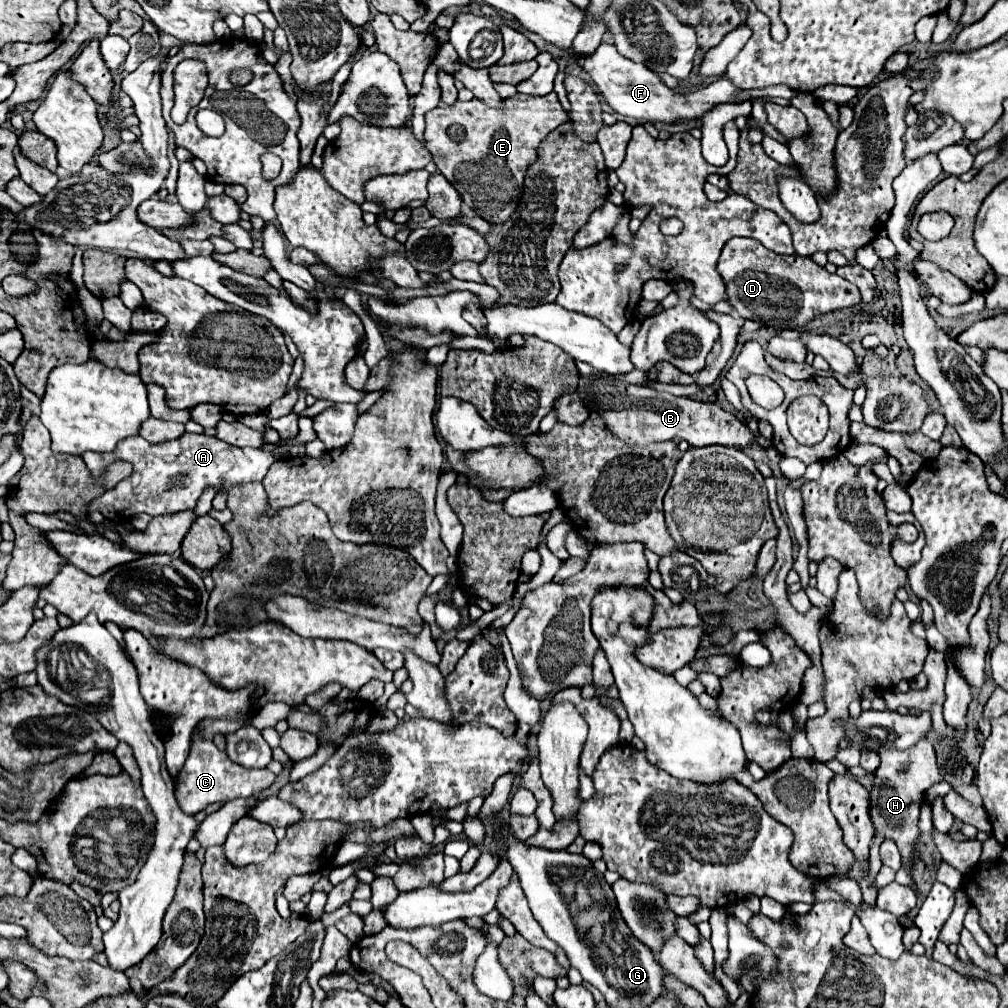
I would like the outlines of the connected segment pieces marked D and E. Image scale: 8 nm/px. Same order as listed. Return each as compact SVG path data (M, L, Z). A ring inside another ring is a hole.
M729 239L721 251L717 269L727 285L727 301L733 309L743 319L753 319L777 329L797 329L817 315L861 303L859 289L837 277L837 273L827 273L809 257L777 255L755 239Z
M555 91L547 97L517 93L505 99L503 107L503 111L489 109L479 99L457 101L453 107L441 101L425 115L425 147L437 171L457 189L465 205L493 225L507 221L513 213L513 205L523 191L527 165L537 159L539 141L569 119Z

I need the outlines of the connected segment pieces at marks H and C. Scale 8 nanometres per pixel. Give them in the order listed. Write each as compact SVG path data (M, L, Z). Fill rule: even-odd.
M921 739L913 747L899 751L899 749L881 749L881 765L875 773L875 787L871 791L871 819L877 833L883 833L887 839L893 839L901 851L903 857L903 869L911 869L913 861L913 847L919 837L917 819L919 809L923 803L923 791L927 791L931 785L943 781L935 751L929 739ZM909 763L909 771L903 771L903 765Z
M205 718L199 721L197 731L192 735L187 761L183 763L183 769L179 769L179 777L177 777L177 785L175 785L175 797L177 797L183 813L195 815L211 803L227 803L237 797L251 797L253 793L261 793L267 787L271 787L271 783L275 781L275 775L269 769L245 769L245 767L233 763L225 755L225 751L219 751L213 745L212 738L215 734L223 734L226 730L230 730L232 733L243 725L245 725L243 721L228 719Z

